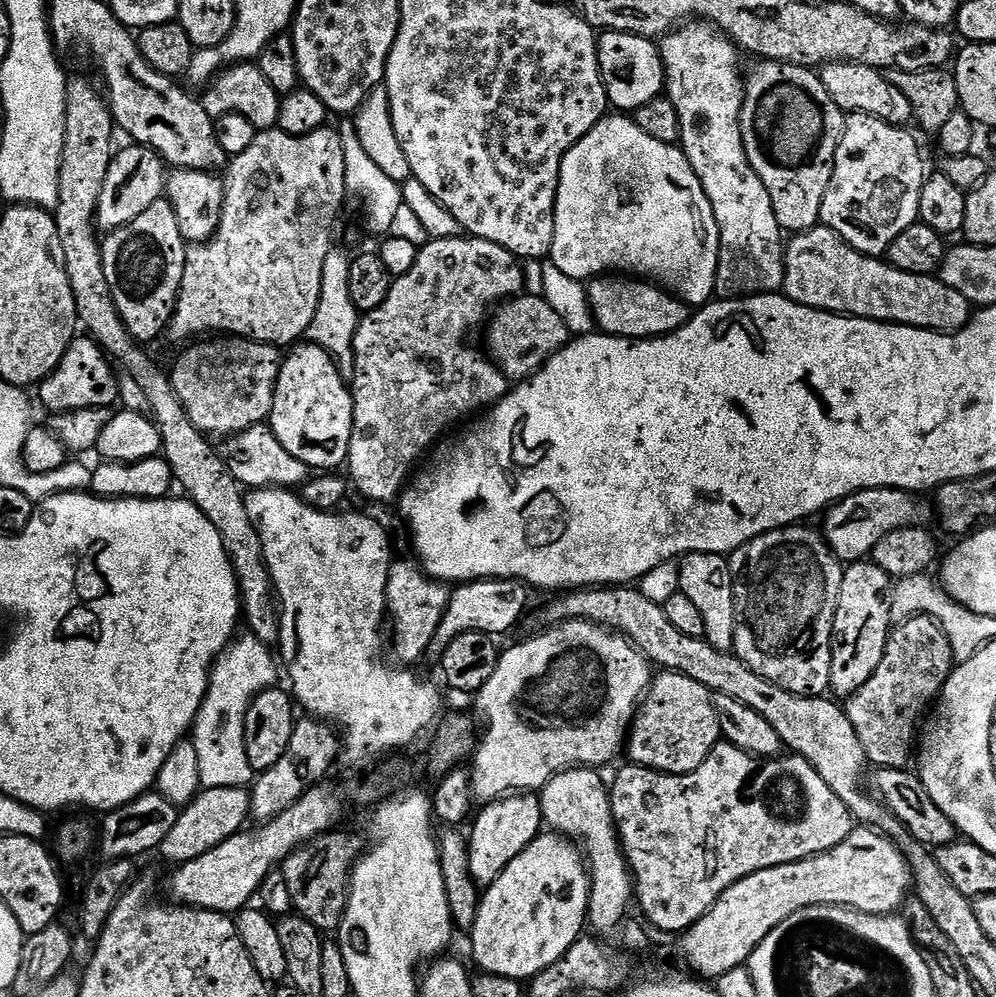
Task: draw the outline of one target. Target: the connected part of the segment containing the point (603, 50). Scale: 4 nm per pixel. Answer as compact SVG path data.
M601 32L596 45L604 89L608 95L608 103L613 109L624 114L635 113L637 108L646 106L646 102L665 91L664 63L659 47L653 41L634 34Z

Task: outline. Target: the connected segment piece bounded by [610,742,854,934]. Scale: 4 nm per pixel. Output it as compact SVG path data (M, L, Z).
M721 742L708 755L706 762L702 762L702 766L698 766L698 770L694 770L690 774L671 776L665 772L656 772L652 768L627 766L628 768L622 769L613 780L610 780L612 817L616 823L616 835L620 838L620 847L623 848L624 858L628 862L628 871L632 873L634 900L637 905L640 903L640 908L644 911L645 916L643 919L652 928L654 926L660 932L683 934L688 931L690 925L701 920L711 910L718 897L730 886L734 886L734 882L738 882L758 870L798 862L816 856L819 852L830 850L834 846L838 846L838 842L842 842L854 830L854 821L848 813L847 806L842 802L842 798L838 798L838 794L834 794L834 790L830 790L830 786L826 786L826 782L822 782L822 774L818 774L818 770L814 770L814 766L810 766L810 762L806 762L806 758L795 754L781 754L775 758L765 759L761 763L764 765L757 772L756 764L758 764L757 757L738 750L732 744Z

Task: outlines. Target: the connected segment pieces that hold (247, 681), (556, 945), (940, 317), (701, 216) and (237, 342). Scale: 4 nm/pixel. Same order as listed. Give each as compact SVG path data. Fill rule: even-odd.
M251 634L242 636L233 639L224 655L217 658L212 665L212 673L208 676L208 689L190 733L192 744L197 748L198 770L201 772L204 788L248 788L254 780L253 770L246 758L244 719L246 710L250 710L250 702L254 702L259 692L277 687L278 660L275 655L272 657L268 653L271 652L269 645L263 644L258 637Z
M537 836L518 858L514 858L514 862L510 862L510 866L506 866L506 870L502 870L502 874L498 874L494 883L487 885L480 897L476 921L470 929L472 956L476 959L477 969L511 980L531 981L539 972L562 959L573 942L581 939L583 932L580 931L586 928L588 919L589 895L590 873L581 849L567 836Z
M823 226L811 228L808 232L793 235L783 249L784 286L783 295L794 302L817 308L823 312L839 312L842 316L857 316L863 320L880 320L884 324L905 324L911 328L929 328L932 332L951 334L960 332L970 322L973 305L958 290L946 286L935 275L919 276L906 274L892 264L875 256L863 256L851 248L834 230Z
M612 115L598 121L564 156L560 171L560 185L556 195L554 242L550 253L550 263L570 278L581 282L588 282L605 274L627 274L632 278L643 278L645 281L671 292L672 295L683 300L689 306L703 306L713 299L716 291L716 271L720 257L720 231L716 225L714 210L702 190L702 182L698 178L698 174L694 174L690 162L676 144L658 142L658 138L650 138L650 134L642 134L642 130L638 130L635 119L629 118L627 115Z
M212 338L209 344L193 343L189 352L184 352L180 356L180 361L173 368L170 368L170 379L174 390L178 394L178 398L182 402L182 406L186 410L186 414L190 418L190 422L194 422L194 426L198 426L198 430L203 432L209 438L227 438L237 436L242 430L246 430L255 424L263 424L272 415L272 407L274 406L274 390L278 382L278 374L280 373L280 361L282 352L275 344L259 344L258 341L251 338Z

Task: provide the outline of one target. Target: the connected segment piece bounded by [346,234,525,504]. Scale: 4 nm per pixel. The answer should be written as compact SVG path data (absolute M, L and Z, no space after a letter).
M461 234L454 237L444 237L441 240L429 239L428 243L417 251L414 266L410 266L410 270L406 270L406 274L393 279L390 294L386 294L386 302L382 302L382 306L378 306L378 310L363 313L353 338L354 374L350 381L350 387L352 389L352 401L354 402L354 426L352 427L346 469L348 468L349 474L352 475L353 486L366 499L373 500L376 504L388 504L391 500L393 503L409 483L410 473L417 467L417 465L415 466L416 459L424 451L427 453L449 431L447 428L451 424L458 423L463 416L473 415L472 417L475 417L477 414L483 413L510 391L510 382L500 373L500 369L492 363L491 359L481 349L480 353L478 349L471 348L467 344L467 340L468 331L471 328L478 327L480 323L481 327L485 323L490 312L487 304L492 304L491 306L499 305L501 302L511 300L525 291L524 272L520 267L522 267L521 261L514 254L510 254L510 250L506 250L494 242L479 240L477 236Z

